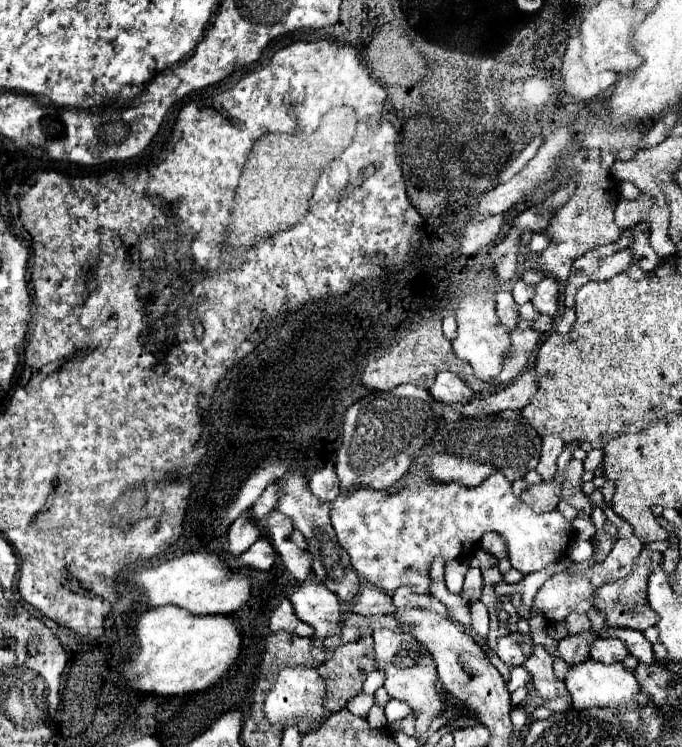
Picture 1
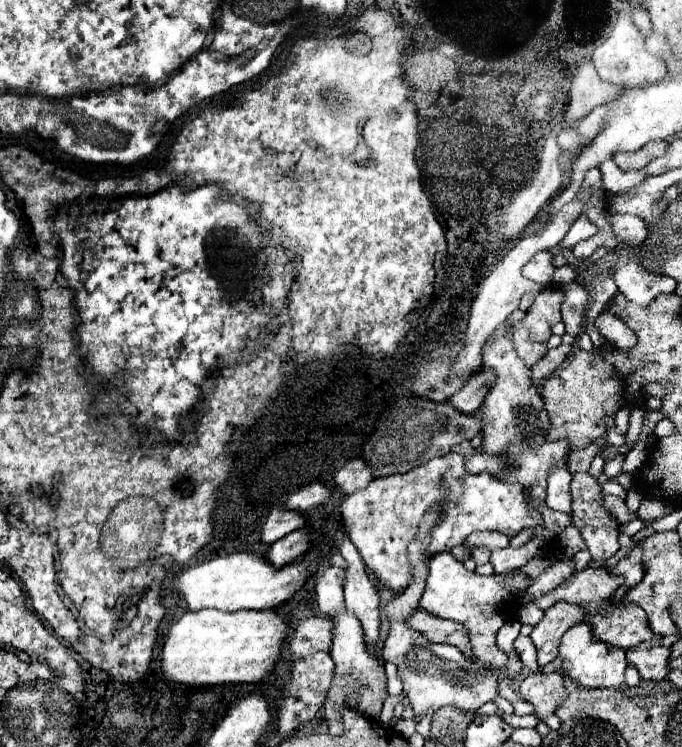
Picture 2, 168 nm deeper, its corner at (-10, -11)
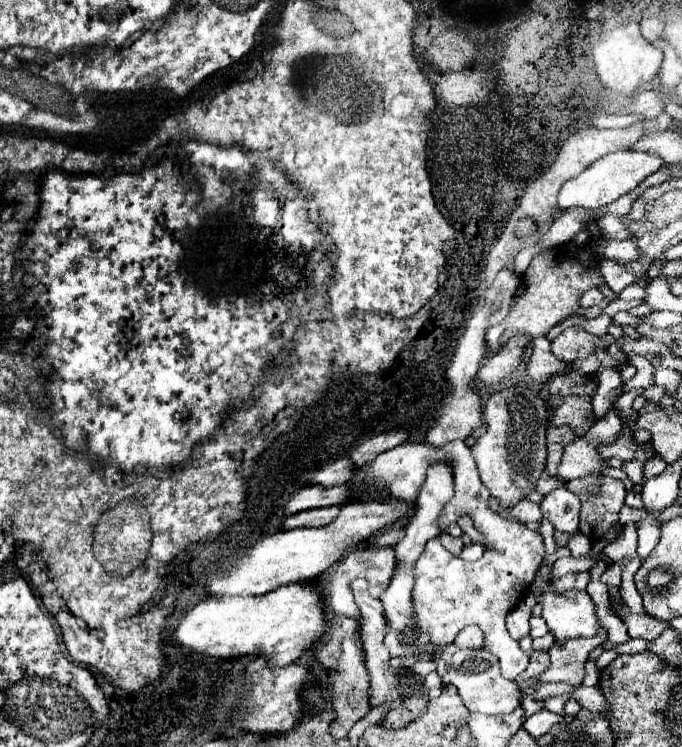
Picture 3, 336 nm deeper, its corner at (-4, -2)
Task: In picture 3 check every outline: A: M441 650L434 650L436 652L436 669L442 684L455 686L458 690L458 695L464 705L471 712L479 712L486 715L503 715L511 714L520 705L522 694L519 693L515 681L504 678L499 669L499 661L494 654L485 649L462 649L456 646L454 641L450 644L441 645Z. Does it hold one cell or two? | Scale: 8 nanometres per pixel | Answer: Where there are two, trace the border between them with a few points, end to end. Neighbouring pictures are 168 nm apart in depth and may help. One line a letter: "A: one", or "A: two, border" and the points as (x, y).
A: one

